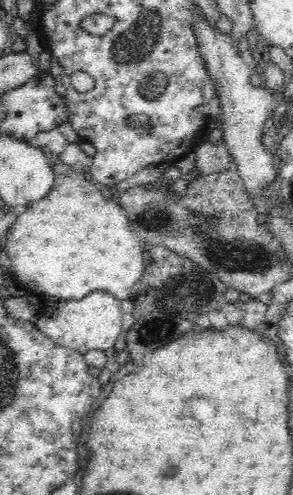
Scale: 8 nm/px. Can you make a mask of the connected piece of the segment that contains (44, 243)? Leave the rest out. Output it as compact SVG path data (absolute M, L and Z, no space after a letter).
M62 161L52 164L52 168L55 183L51 195L17 215L6 234L5 248L11 262L11 281L17 286L23 284L31 292L44 294L44 300L82 300L94 291L112 293L119 301L130 298L132 287L142 278L146 268L146 247L139 239L136 240L126 209L118 202L118 195L115 193L112 198L106 198L89 174L76 172Z

